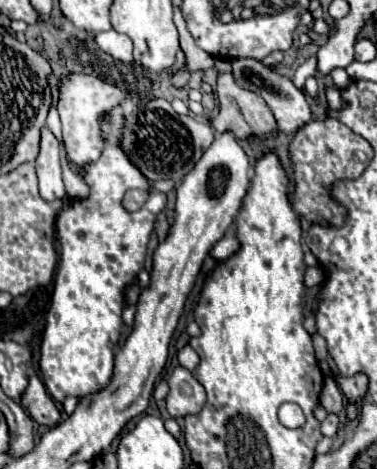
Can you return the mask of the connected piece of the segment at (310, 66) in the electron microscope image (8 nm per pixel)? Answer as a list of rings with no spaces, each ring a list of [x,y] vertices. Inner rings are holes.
[[[311,55],[309,59],[305,59],[305,61],[297,67],[297,71],[295,71],[295,75],[293,75],[293,83],[295,83],[299,89],[303,89],[305,79],[311,77],[311,75],[315,75],[315,73],[317,73],[317,57]]]

